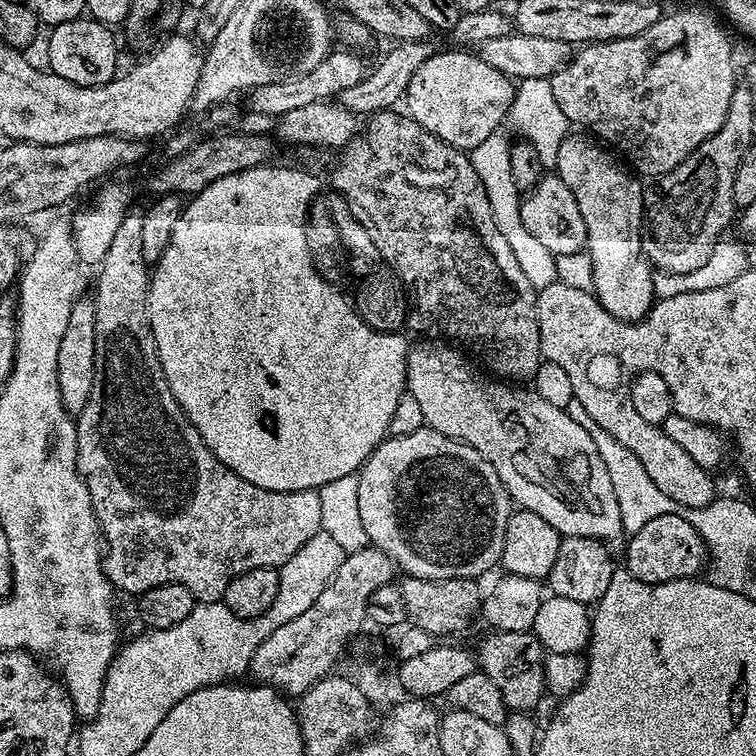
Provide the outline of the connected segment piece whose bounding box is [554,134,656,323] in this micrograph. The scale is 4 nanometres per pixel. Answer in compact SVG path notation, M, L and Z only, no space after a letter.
M575 134L566 136L562 145L559 146L554 168L560 180L566 182L575 195L583 221L586 223L585 247L592 260L593 293L596 299L608 313L614 314L619 320L636 323L648 315L656 300L654 270L643 250L645 189L640 184L641 179L627 169L609 149L591 137L585 137L575 136Z

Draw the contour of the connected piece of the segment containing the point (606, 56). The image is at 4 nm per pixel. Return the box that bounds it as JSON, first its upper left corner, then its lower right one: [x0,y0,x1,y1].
[550,8,738,178]

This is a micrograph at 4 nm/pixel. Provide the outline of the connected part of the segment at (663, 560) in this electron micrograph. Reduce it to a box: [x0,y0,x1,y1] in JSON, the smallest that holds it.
[624,514,706,586]

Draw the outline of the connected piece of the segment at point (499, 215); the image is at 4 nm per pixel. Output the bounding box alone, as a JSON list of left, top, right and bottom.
[471,134,557,290]

